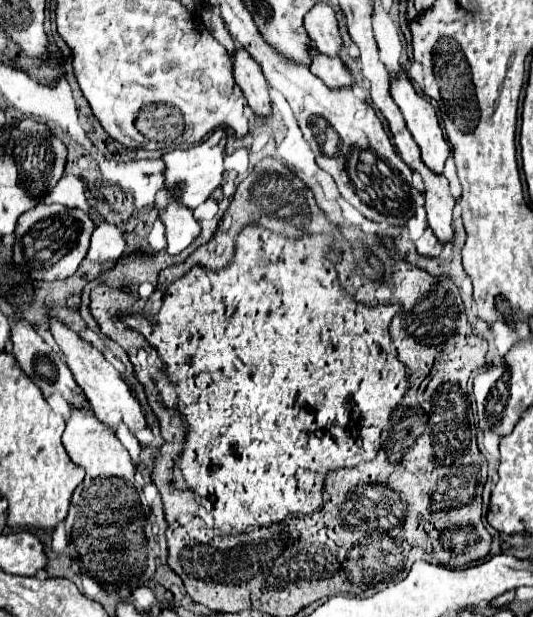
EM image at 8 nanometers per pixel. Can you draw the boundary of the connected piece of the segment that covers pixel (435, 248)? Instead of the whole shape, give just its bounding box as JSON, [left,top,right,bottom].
[416,227,444,257]

